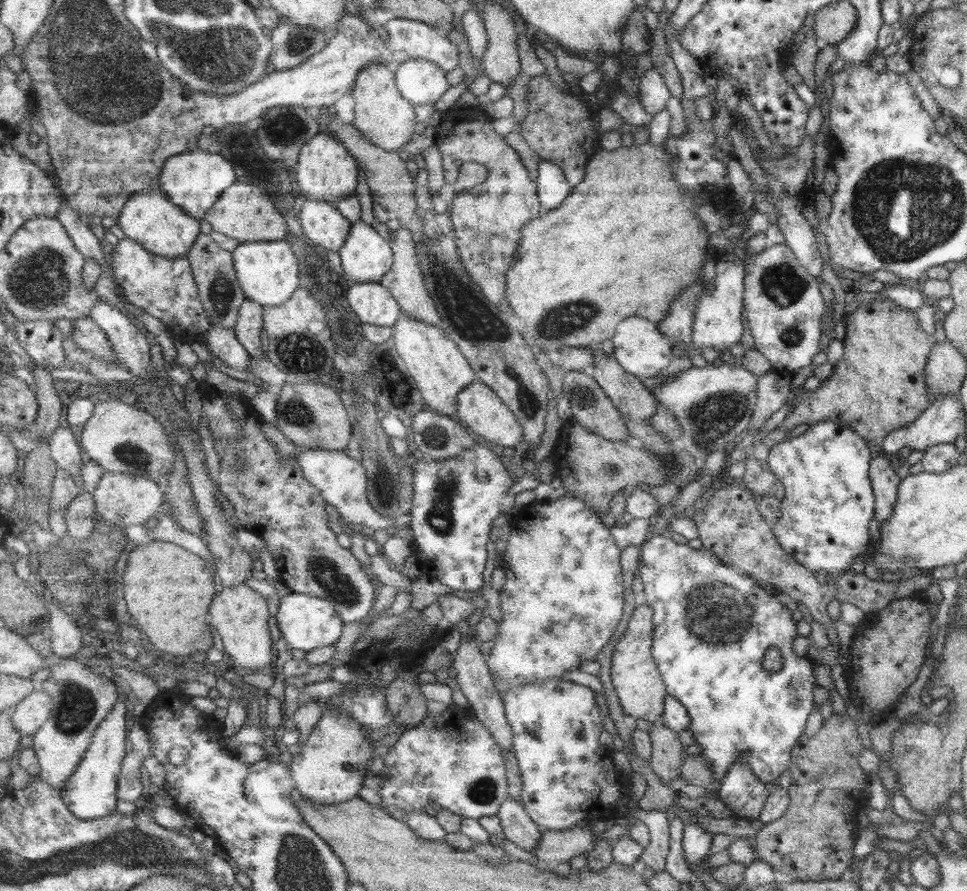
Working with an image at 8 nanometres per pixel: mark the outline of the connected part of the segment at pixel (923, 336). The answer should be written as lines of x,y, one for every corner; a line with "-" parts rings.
883,291
877,293
874,301
868,304
863,302
848,316
843,344
843,357
834,365
832,376
823,380
817,390
803,390
798,406
768,434
763,446
771,448
788,440
791,430
798,424
813,425
818,421
840,422
856,431
866,441
882,442
882,438
892,430
910,426
931,405
924,368
932,347
936,344
934,334
924,332
919,327
918,318
910,310
903,309
890,298
886,298

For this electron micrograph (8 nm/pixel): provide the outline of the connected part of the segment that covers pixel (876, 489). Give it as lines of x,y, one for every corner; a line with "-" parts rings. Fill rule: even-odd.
884,456
873,458
870,461
868,474
875,498
876,520
879,524
883,524
894,514
894,504
901,479

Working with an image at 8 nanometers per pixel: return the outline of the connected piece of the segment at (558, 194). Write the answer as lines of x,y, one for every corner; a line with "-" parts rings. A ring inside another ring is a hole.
550,160
540,161
539,173
537,183
542,204
550,211
558,209
573,193
573,185
568,181
564,168

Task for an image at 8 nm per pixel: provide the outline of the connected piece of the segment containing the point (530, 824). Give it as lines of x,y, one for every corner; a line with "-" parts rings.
508,798
502,805
499,817
509,840
527,851
536,852
538,843
542,841
543,827
534,822
525,804
520,804
516,798

